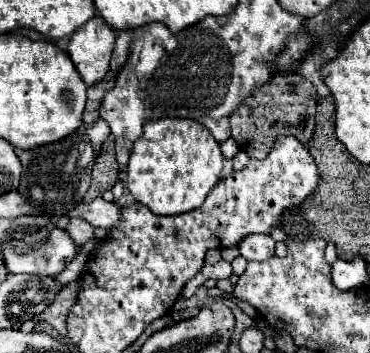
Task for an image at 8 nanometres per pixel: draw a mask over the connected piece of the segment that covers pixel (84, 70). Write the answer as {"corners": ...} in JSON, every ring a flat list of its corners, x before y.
{"corners":[[95,16,73,32,71,42,67,46,67,54,73,60,85,84,93,86,107,74,113,48,115,30,111,30,111,26,103,22,103,18]]}

